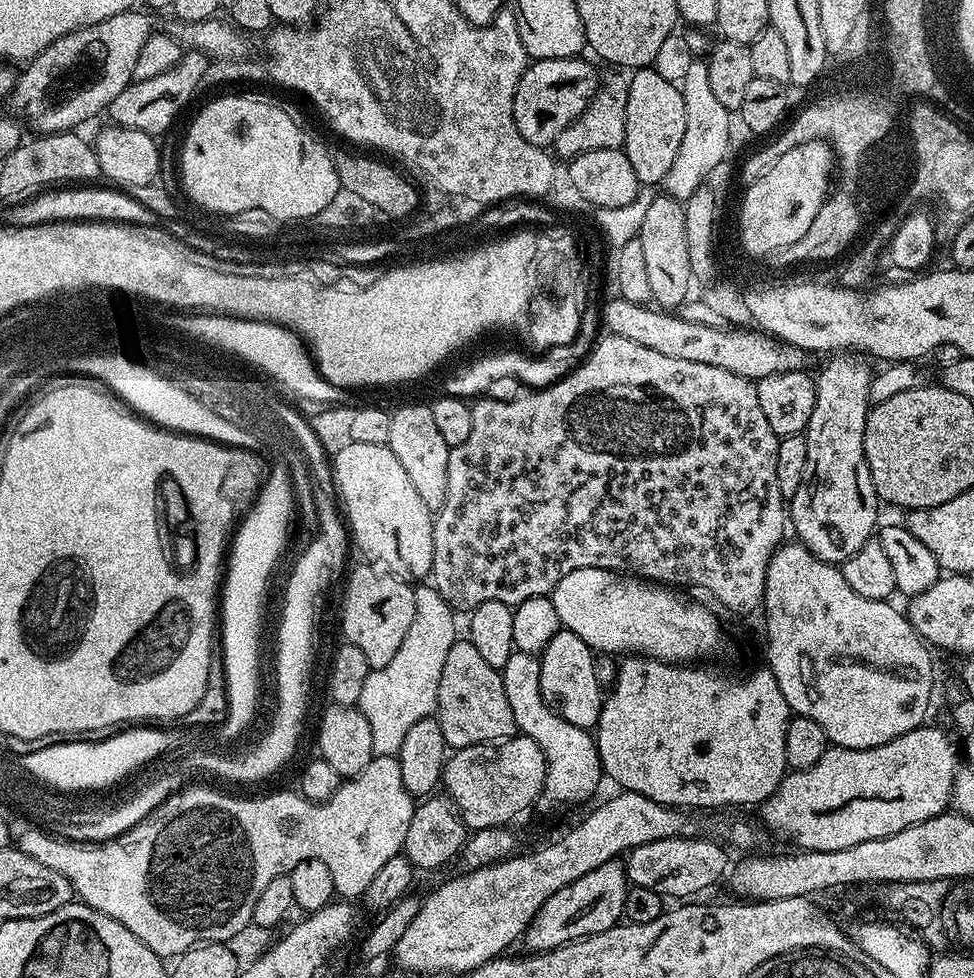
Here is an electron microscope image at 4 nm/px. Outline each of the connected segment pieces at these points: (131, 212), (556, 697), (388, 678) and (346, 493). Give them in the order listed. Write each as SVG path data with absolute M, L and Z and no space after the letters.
M96 186L54 188L29 200L13 203L5 207L3 223L15 228L28 228L30 225L63 222L122 223L124 225L150 228L150 226L159 223L160 219L156 213L140 204L131 196L131 193L112 186L104 186L108 188L92 187Z
M561 630L550 638L550 642L539 653L540 657L540 689L542 698L570 726L595 729L598 718L604 709L605 693L598 684L594 674L594 653L578 634Z
M424 582L414 594L414 622L398 654L394 654L386 666L369 671L362 686L359 709L370 722L370 734L374 738L374 753L377 756L396 756L402 746L402 738L416 722L429 719L435 713L438 698L438 682L442 682L442 666L446 666L446 654L458 638L457 613L438 594L431 583Z
M358 442L357 444L350 443L331 457L330 471L332 473L334 487L336 486L337 490L340 491L338 500L342 505L342 512L346 517L346 524L350 529L350 536L355 546L357 544L370 559L377 560L377 562L372 562L379 565L381 569L391 572L393 576L398 576L401 580L407 580L409 582L423 581L432 570L432 521L434 519L434 513L428 509L426 502L422 502L422 497L415 492L414 486L410 482L410 477L408 477L406 470L402 466L402 462L398 462L398 458L394 458L394 450L390 450L387 444L367 444L366 442Z

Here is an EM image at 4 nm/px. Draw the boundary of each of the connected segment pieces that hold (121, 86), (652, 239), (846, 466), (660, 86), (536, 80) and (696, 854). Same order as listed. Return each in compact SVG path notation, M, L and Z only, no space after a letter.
M144 10L136 11L114 14L97 24L82 26L46 46L46 50L39 52L27 63L25 68L28 69L19 73L16 88L10 97L10 105L12 104L13 108L11 111L27 127L29 124L36 134L71 132L79 129L79 124L94 119L99 112L101 115L110 106L110 102L114 102L114 98L118 98L118 94L122 94L122 90L126 90L126 86L132 83L134 62L138 62L138 53L142 51L142 46L146 46L146 40L154 31L152 20L148 17L151 15Z
M656 194L642 221L638 239L642 242L646 271L650 274L652 300L661 309L679 309L689 299L688 287L694 284L690 270L690 250L686 250L686 214L683 203L671 195Z
M836 354L829 360L832 361L821 370L820 376L815 377L814 414L810 414L810 422L804 436L806 470L802 478L802 486L798 486L798 494L794 494L794 498L790 501L790 528L791 531L792 528L796 531L795 539L807 546L819 560L840 566L866 541L873 539L877 531L875 510L878 497L864 453L866 418L870 411L868 395L874 372L873 369L868 369L869 361L856 354Z
M655 67L638 68L631 73L626 98L626 134L623 150L634 166L641 185L663 185L686 127L686 109L681 89L671 84Z
M584 58L532 60L528 69L522 74L514 94L514 122L518 126L518 134L522 134L522 138L526 138L526 142L542 149L555 145L558 134L562 134L562 130L569 128L590 106L601 83L601 73L596 73L595 66L587 64Z
M675 836L632 849L626 856L629 885L656 891L663 898L669 898L669 896L699 897L696 896L699 892L714 887L723 876L725 879L730 868L728 856L724 853L725 845L704 839L695 836Z

